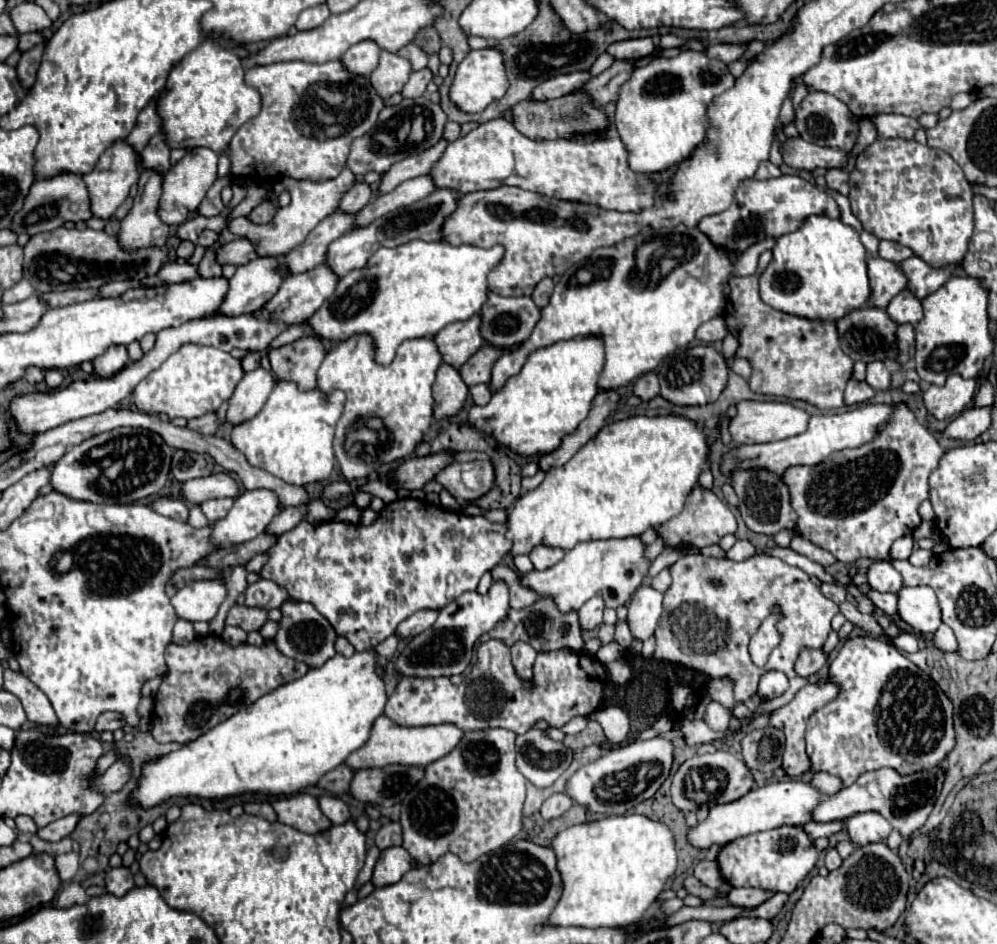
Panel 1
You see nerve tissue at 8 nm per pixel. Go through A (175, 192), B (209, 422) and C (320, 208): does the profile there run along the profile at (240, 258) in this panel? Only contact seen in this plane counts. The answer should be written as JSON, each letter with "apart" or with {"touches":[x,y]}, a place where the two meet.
{"A":"apart","B":"apart","C":{"touches":[251,241]}}

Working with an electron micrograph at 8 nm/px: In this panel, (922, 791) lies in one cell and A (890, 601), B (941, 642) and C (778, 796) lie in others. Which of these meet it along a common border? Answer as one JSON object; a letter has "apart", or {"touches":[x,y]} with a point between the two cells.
{"A":"apart","B":"apart","C":{"touches":[815,807]}}

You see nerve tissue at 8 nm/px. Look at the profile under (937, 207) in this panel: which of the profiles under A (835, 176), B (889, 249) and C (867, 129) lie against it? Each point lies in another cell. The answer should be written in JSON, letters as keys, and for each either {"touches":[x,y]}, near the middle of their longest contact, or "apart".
{"A":{"touches":[848,184]},"B":{"touches":[899,243]},"C":{"touches":[867,147]}}

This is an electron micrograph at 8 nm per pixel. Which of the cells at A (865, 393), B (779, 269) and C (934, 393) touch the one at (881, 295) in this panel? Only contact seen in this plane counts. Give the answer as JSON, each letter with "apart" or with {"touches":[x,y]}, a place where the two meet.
{"A":"apart","B":{"touches":[868,280]},"C":"apart"}

